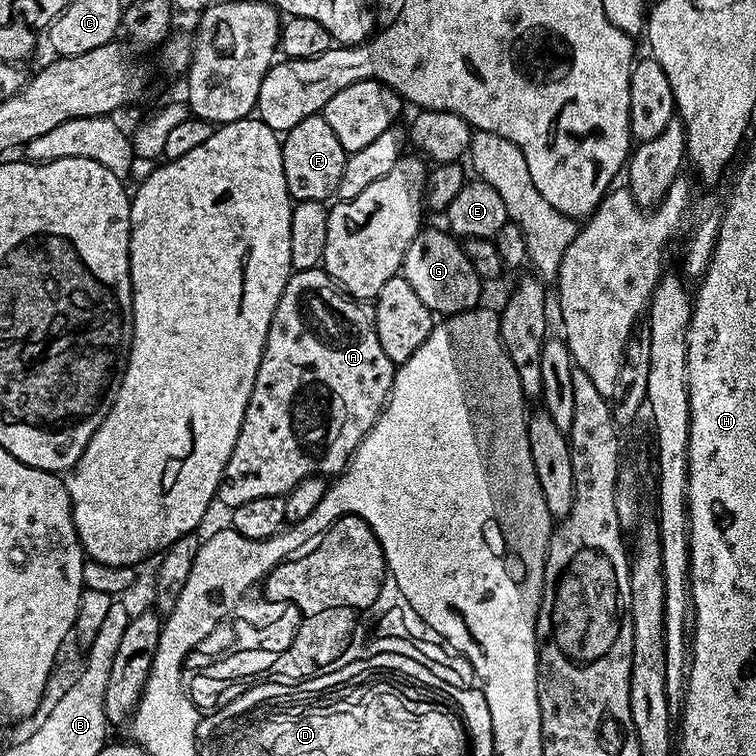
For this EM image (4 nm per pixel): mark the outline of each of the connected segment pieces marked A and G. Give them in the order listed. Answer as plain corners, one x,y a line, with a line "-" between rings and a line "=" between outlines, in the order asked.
323,267
293,271
286,282
286,290
282,290
282,298
278,298
278,310
274,310
274,318
270,322
270,330
266,334
266,346
262,354
262,362
258,366
258,374
254,378
254,390
250,390
250,402
246,406
246,414
242,418
242,430
238,430
238,442
234,442
234,450
230,454
230,462
226,462
224,476
220,480
218,493
219,503
224,503
228,510
242,506
242,502
251,502
254,498
285,497
288,491
302,478
307,476
335,477
348,467
349,460
356,453
356,447
364,441
366,434
376,425
376,419
384,411
388,396
392,392
392,383
396,377
397,365
386,358
382,346
378,342
378,330
374,326
374,314
367,303
352,299
336,285
=
421,227
414,242
410,242
410,248
406,250
402,275
406,278
406,282
410,282
410,287
418,294
418,298
426,302
426,306
433,314
445,317
468,312
481,303
482,278
464,253
461,241
453,236
451,231
443,227
442,229
428,227

